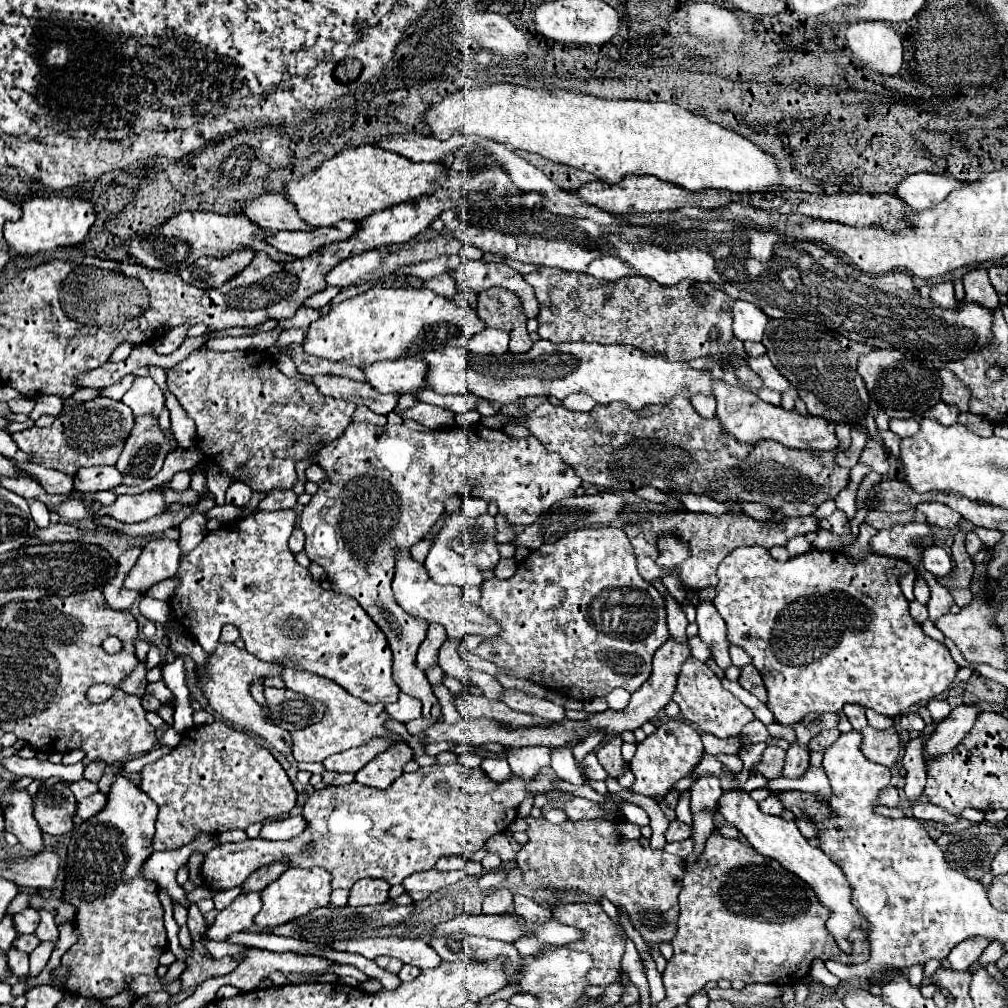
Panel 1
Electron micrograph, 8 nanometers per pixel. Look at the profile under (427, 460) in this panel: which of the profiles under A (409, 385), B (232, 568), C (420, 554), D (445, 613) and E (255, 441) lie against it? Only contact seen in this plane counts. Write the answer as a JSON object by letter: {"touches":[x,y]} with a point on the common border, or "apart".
{"A":"apart","B":{"touches":[380,630]},"C":{"touches":[417,542]},"D":{"touches":[394,593]},"E":{"touches":[335,438]}}

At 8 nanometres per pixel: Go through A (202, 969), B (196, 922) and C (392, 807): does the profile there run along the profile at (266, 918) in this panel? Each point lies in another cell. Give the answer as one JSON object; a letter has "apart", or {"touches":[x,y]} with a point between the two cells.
{"A":"apart","B":"apart","C":{"touches":[322,868]}}

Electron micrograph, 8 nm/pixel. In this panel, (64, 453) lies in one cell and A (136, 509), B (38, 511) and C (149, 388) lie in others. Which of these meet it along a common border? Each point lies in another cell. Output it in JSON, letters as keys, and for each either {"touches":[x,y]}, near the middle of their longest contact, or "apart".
{"A":"apart","B":"apart","C":{"touches":[128,406]}}

